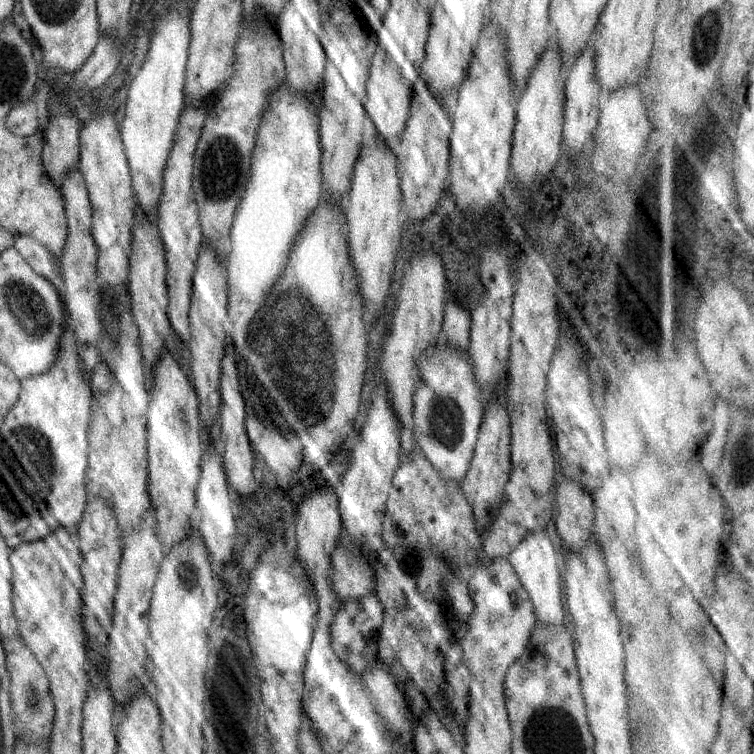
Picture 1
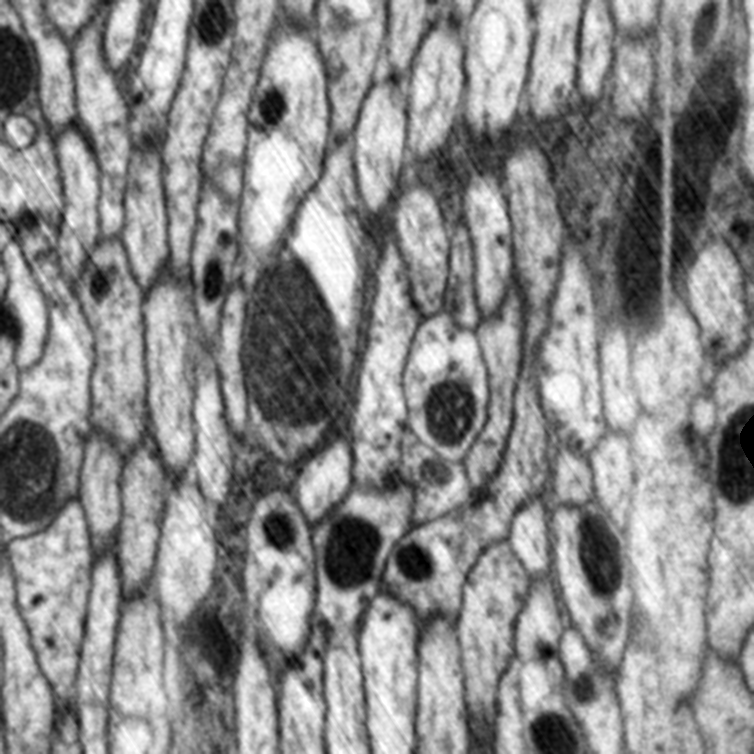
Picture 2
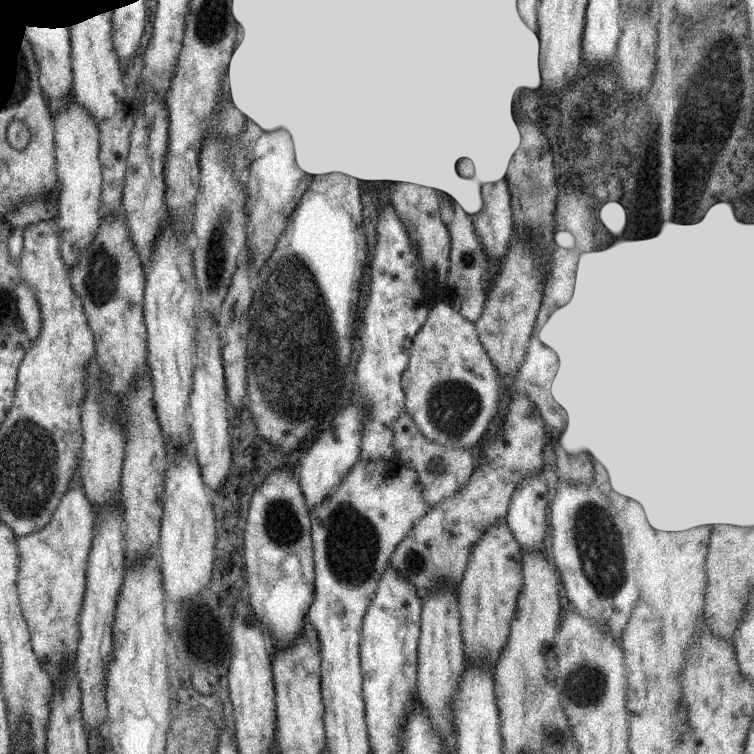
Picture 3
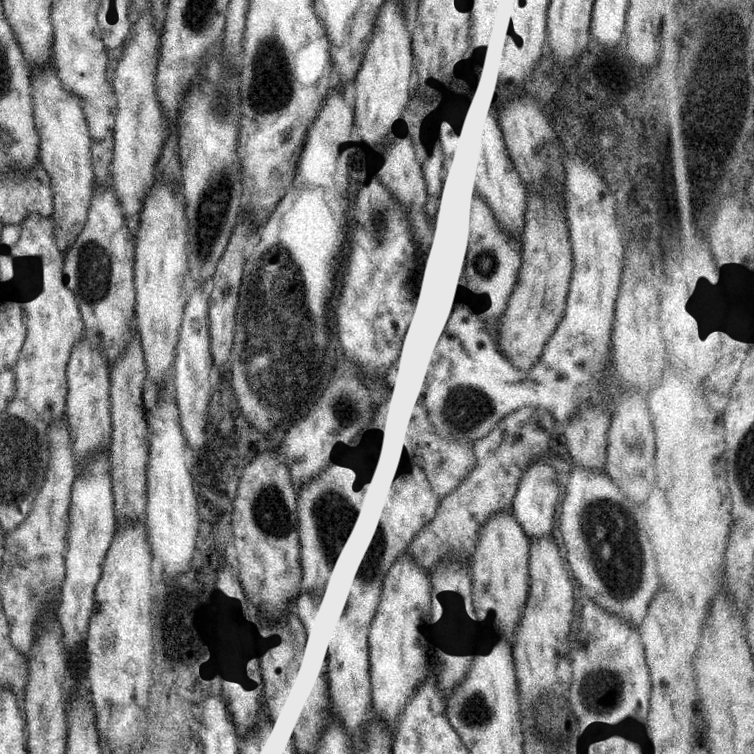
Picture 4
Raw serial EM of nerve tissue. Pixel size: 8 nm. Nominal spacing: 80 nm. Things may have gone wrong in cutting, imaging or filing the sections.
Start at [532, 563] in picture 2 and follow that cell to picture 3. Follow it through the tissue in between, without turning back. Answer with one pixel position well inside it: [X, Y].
[526, 519]

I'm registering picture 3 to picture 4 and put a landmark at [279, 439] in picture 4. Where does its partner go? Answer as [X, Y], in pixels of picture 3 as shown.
[296, 445]

